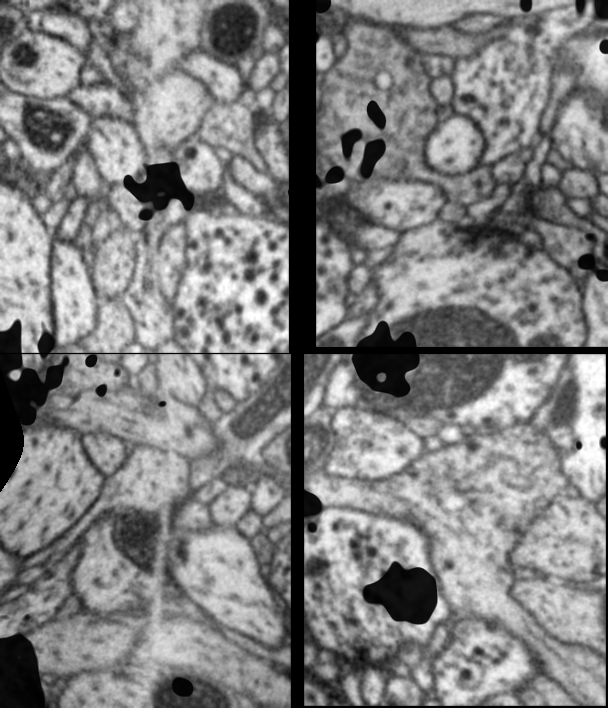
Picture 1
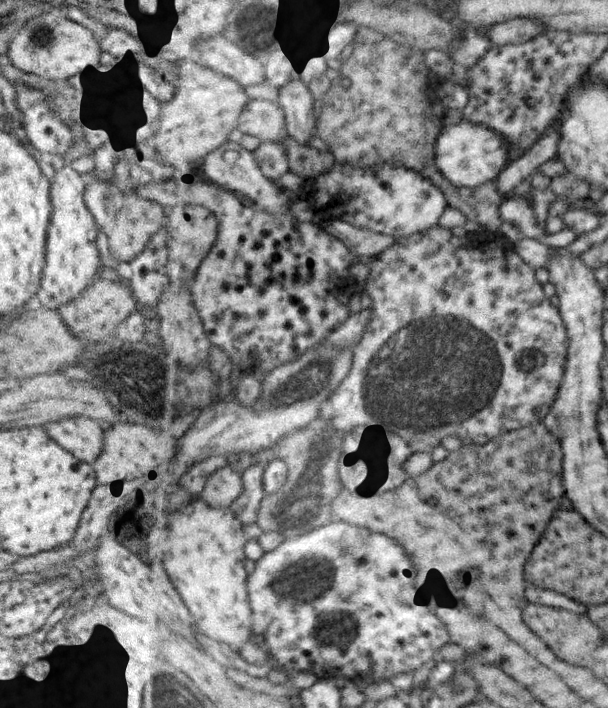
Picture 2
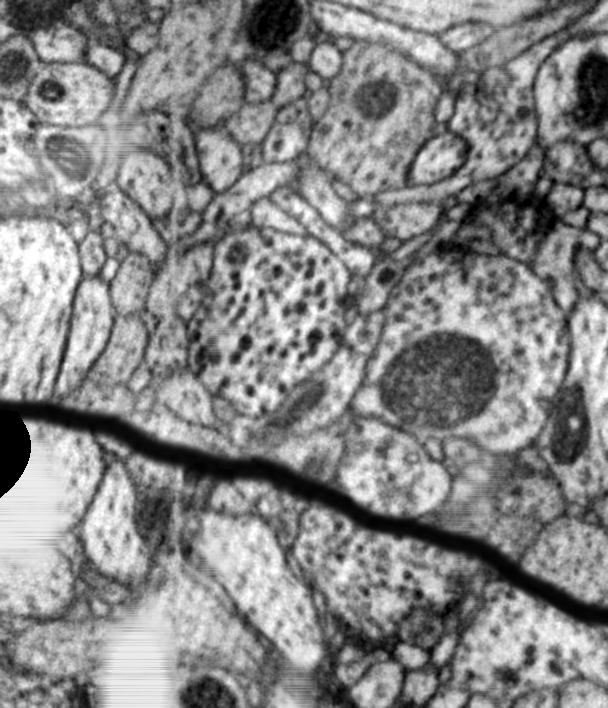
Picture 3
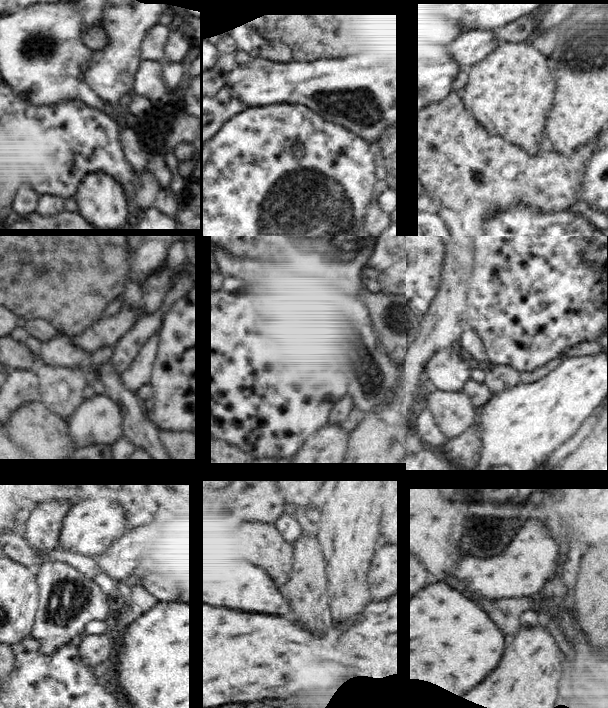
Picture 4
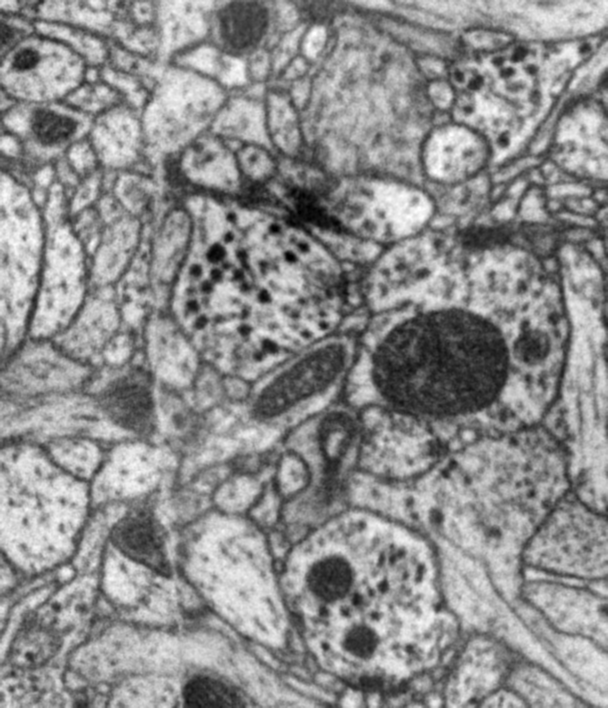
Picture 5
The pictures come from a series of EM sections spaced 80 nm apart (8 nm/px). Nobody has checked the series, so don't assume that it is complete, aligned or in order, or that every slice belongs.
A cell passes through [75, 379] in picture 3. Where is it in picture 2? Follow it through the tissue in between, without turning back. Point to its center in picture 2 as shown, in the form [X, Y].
[71, 258]

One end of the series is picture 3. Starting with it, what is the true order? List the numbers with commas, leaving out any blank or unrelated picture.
3, 4, 1, 5, 2

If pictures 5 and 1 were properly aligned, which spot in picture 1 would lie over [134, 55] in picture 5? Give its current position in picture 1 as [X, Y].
[125, 53]

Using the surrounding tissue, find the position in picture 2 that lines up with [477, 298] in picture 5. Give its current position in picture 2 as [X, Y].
[481, 309]

